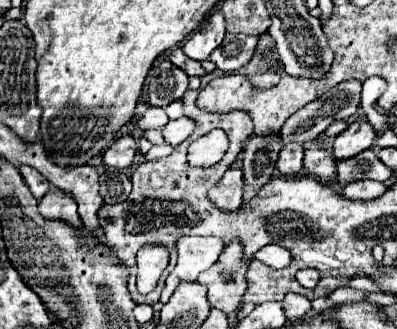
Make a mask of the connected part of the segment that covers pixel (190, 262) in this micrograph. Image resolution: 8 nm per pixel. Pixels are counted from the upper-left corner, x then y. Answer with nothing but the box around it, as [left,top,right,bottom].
[161,236,223,303]

